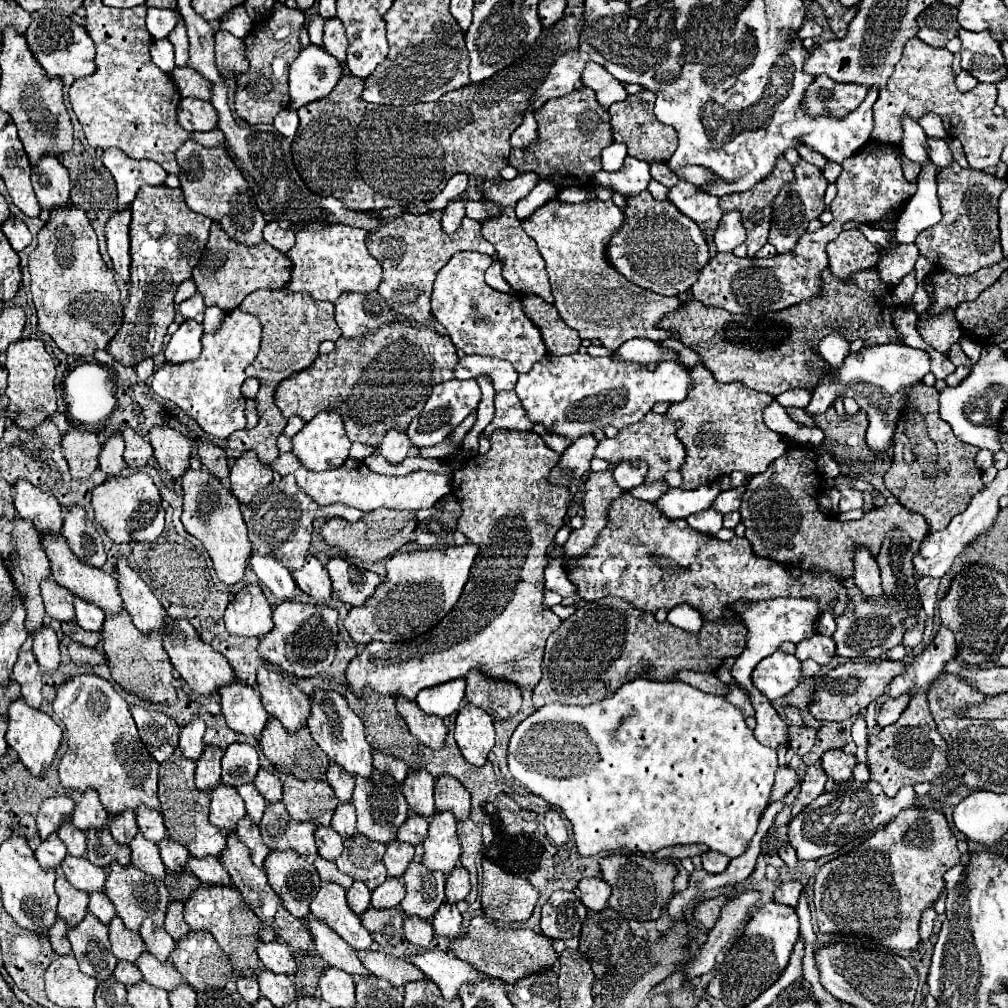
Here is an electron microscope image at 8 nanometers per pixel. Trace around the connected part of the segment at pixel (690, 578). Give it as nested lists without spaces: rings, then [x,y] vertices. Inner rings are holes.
[[[627,492],[621,494],[621,498],[615,500],[615,504],[609,508],[607,528],[603,528],[589,556],[581,558],[577,568],[567,572],[567,578],[579,586],[579,594],[587,602],[601,600],[605,596],[615,596],[627,600],[633,608],[639,608],[649,614],[655,614],[659,608],[665,608],[669,612],[679,604],[693,604],[701,612],[703,622],[723,622],[723,620],[741,622],[741,618],[735,616],[735,612],[731,610],[733,604],[737,602],[759,602],[771,598],[813,598],[819,602],[819,610],[823,614],[835,600],[833,618],[839,618],[849,604],[847,588],[843,584],[845,580],[839,578],[837,574],[803,570],[799,572],[799,578],[795,578],[785,562],[757,556],[747,538],[735,536],[729,542],[721,542],[715,536],[693,530],[687,524],[687,520],[667,520],[665,516],[659,516],[659,512],[655,512],[655,506],[651,502],[637,500]]]

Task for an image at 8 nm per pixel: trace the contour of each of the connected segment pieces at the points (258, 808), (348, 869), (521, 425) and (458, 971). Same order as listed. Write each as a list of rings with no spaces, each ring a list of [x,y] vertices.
[[[255,784],[239,786],[237,792],[239,792],[239,796],[241,796],[243,802],[245,802],[247,816],[249,816],[255,824],[259,824],[259,822],[261,822],[261,816],[263,816],[263,812],[265,812],[265,808],[267,808],[267,802],[263,800],[263,796],[261,796],[259,790],[255,788]]]
[[[363,834],[351,836],[345,842],[345,848],[335,860],[337,868],[351,876],[353,880],[361,880],[369,890],[375,890],[379,884],[387,880],[387,870],[383,866],[385,846],[373,840],[367,840]]]
[[[501,390],[495,394],[495,418],[485,428],[485,434],[489,436],[497,428],[507,428],[507,430],[531,430],[533,428],[533,424],[527,420],[527,414],[523,412],[523,406],[515,390]]]
[[[427,950],[423,954],[411,956],[409,962],[413,962],[427,978],[431,978],[447,1000],[455,1000],[463,984],[477,984],[487,980],[487,976],[473,964],[467,964],[449,952]]]

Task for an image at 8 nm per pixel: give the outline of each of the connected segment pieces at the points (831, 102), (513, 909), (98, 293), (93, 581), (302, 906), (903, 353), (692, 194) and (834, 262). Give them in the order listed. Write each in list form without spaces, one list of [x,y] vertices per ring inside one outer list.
[[[819,74],[811,86],[805,90],[801,108],[805,114],[817,118],[817,116],[835,116],[845,118],[849,112],[857,110],[861,106],[861,100],[865,98],[867,88],[857,84],[841,84],[831,80],[825,74]]]
[[[483,860],[483,886],[481,904],[491,920],[525,922],[529,920],[539,892],[521,876],[507,874],[497,864]]]
[[[67,204],[65,208],[51,210],[49,222],[39,230],[37,248],[29,254],[29,272],[31,272],[31,292],[33,304],[37,308],[39,332],[45,332],[53,342],[71,356],[91,358],[95,350],[105,350],[113,340],[117,330],[123,324],[123,306],[119,304],[119,288],[115,284],[113,272],[107,268],[105,260],[97,248],[97,236],[91,228],[89,218],[81,208]]]
[[[41,536],[43,540],[43,548],[51,560],[51,574],[55,578],[55,582],[63,588],[67,588],[71,594],[83,598],[85,602],[91,602],[95,606],[99,606],[105,614],[119,614],[125,610],[123,606],[123,600],[119,596],[119,582],[109,576],[107,572],[99,570],[99,568],[91,568],[91,566],[85,566],[81,560],[77,560],[73,556],[73,552],[67,548],[67,542],[63,540],[63,536]]]
[[[291,850],[271,852],[265,860],[265,872],[283,908],[299,920],[309,916],[309,904],[321,888],[319,874],[311,860],[299,858],[299,854]]]
[[[885,344],[885,346],[861,348],[857,354],[847,356],[843,366],[839,368],[839,378],[829,374],[821,380],[821,384],[813,392],[811,402],[805,410],[811,416],[815,416],[832,406],[841,392],[845,396],[851,396],[859,404],[860,410],[867,412],[867,418],[869,418],[866,431],[867,446],[875,454],[887,454],[895,446],[893,438],[895,438],[897,422],[901,420],[901,416],[907,408],[907,400],[893,400],[893,396],[901,388],[907,388],[907,396],[909,396],[911,388],[915,384],[919,384],[925,374],[929,374],[929,366],[931,366],[929,352],[917,350],[917,348],[911,348],[905,344]]]
[[[681,180],[675,188],[671,188],[669,200],[683,214],[687,214],[691,220],[697,222],[697,226],[703,230],[703,234],[707,238],[707,244],[709,244],[709,248],[713,252],[715,250],[713,234],[715,234],[715,230],[717,230],[723,216],[719,204],[717,204],[719,198],[717,196],[711,196],[709,192],[705,194],[703,190],[697,190],[693,184]]]
[[[843,230],[833,242],[827,244],[829,270],[837,280],[849,284],[853,274],[863,268],[871,268],[879,262],[877,248],[857,230]]]

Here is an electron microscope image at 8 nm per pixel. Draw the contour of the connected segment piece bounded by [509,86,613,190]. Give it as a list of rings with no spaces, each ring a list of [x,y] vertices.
[[[585,86],[563,98],[549,100],[535,110],[535,120],[539,124],[539,140],[529,148],[529,154],[527,150],[513,150],[509,164],[519,172],[537,172],[539,178],[555,182],[559,190],[565,186],[589,186],[587,176],[601,170],[601,150],[613,144],[609,112],[595,100],[595,92]]]

